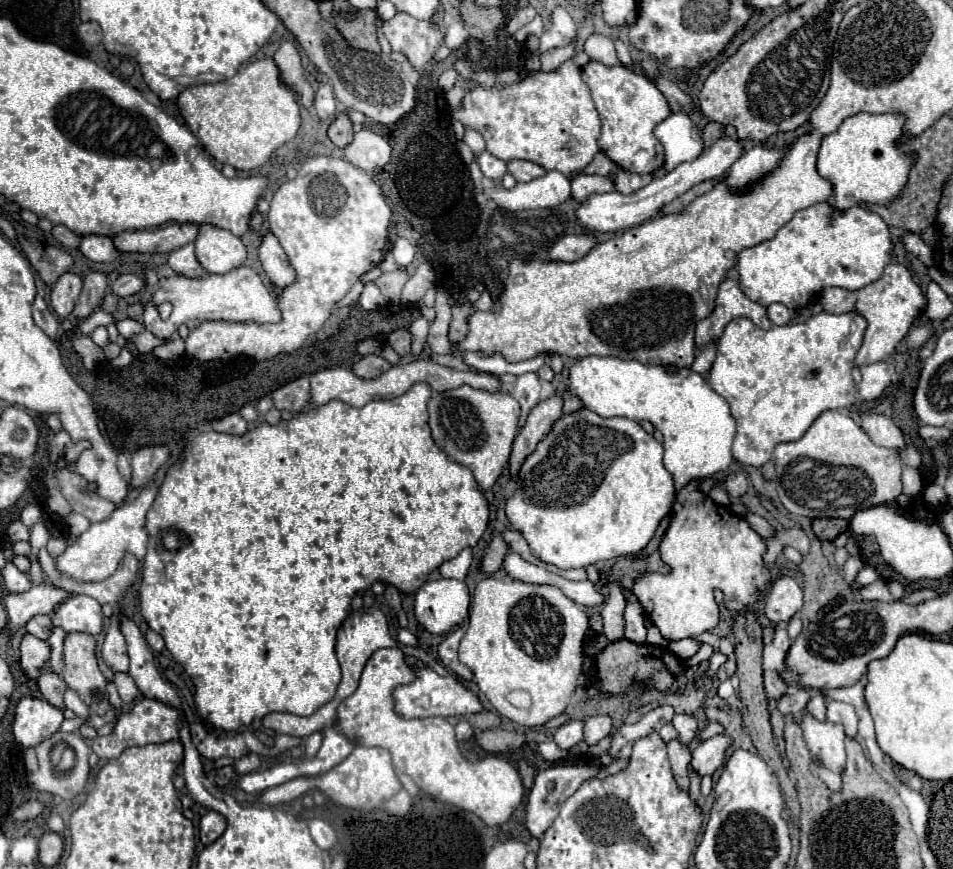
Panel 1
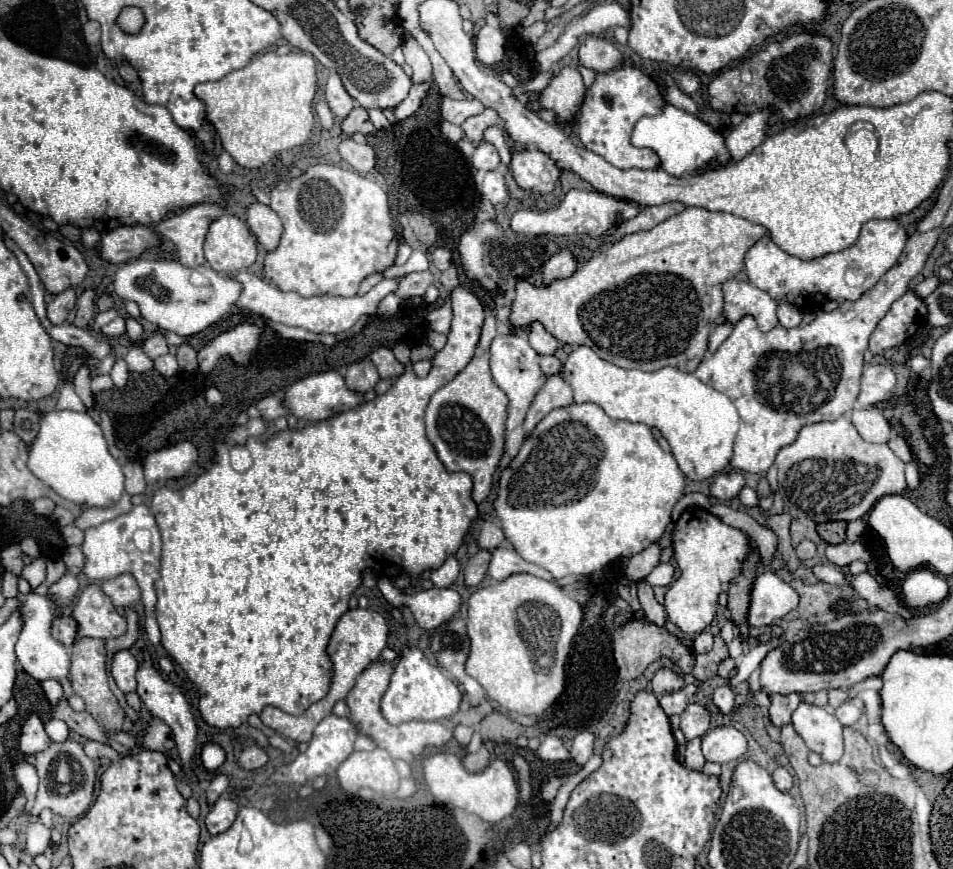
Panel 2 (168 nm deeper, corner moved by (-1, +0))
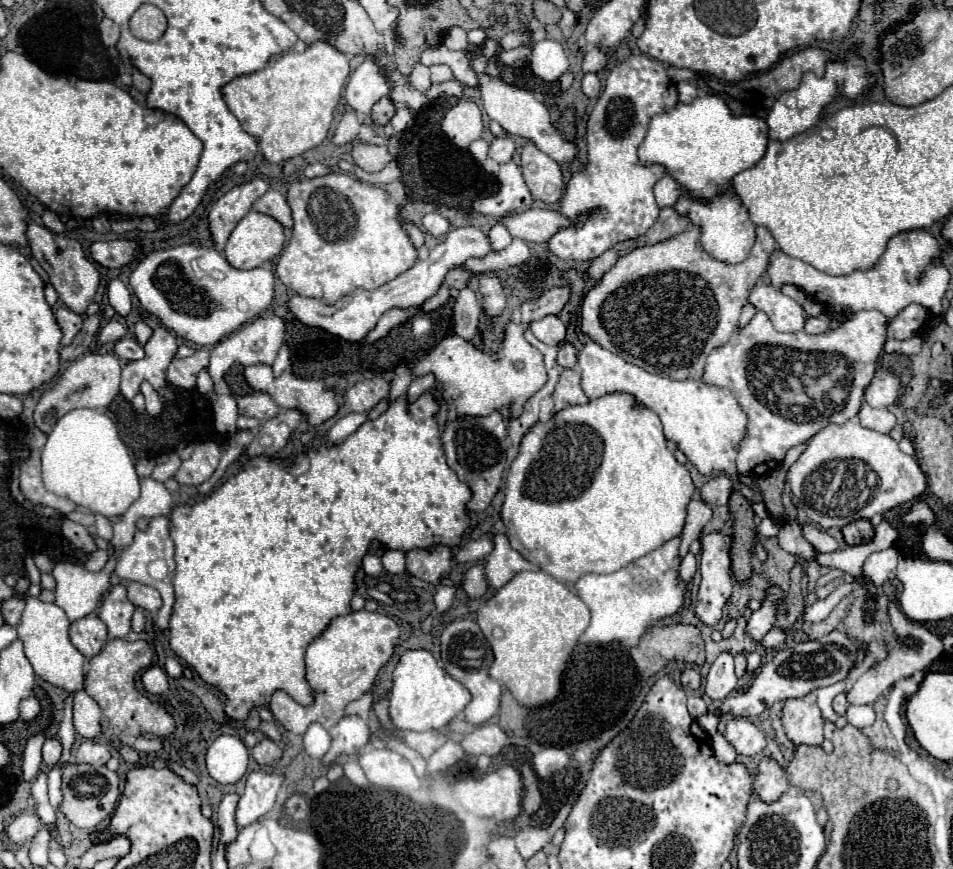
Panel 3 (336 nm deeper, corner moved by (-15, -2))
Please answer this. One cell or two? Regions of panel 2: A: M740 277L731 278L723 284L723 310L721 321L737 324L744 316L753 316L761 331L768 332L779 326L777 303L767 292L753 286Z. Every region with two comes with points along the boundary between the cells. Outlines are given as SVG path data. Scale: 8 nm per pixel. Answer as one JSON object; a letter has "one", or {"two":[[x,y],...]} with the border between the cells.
{"A":"one"}

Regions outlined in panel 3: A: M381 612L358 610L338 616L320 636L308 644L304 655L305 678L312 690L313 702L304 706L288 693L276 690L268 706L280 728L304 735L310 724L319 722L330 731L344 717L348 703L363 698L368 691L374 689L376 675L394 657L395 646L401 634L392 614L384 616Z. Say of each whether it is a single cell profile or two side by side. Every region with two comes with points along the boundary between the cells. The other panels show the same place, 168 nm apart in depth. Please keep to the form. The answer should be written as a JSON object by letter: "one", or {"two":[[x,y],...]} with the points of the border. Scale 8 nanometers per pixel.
{"A":"one"}

